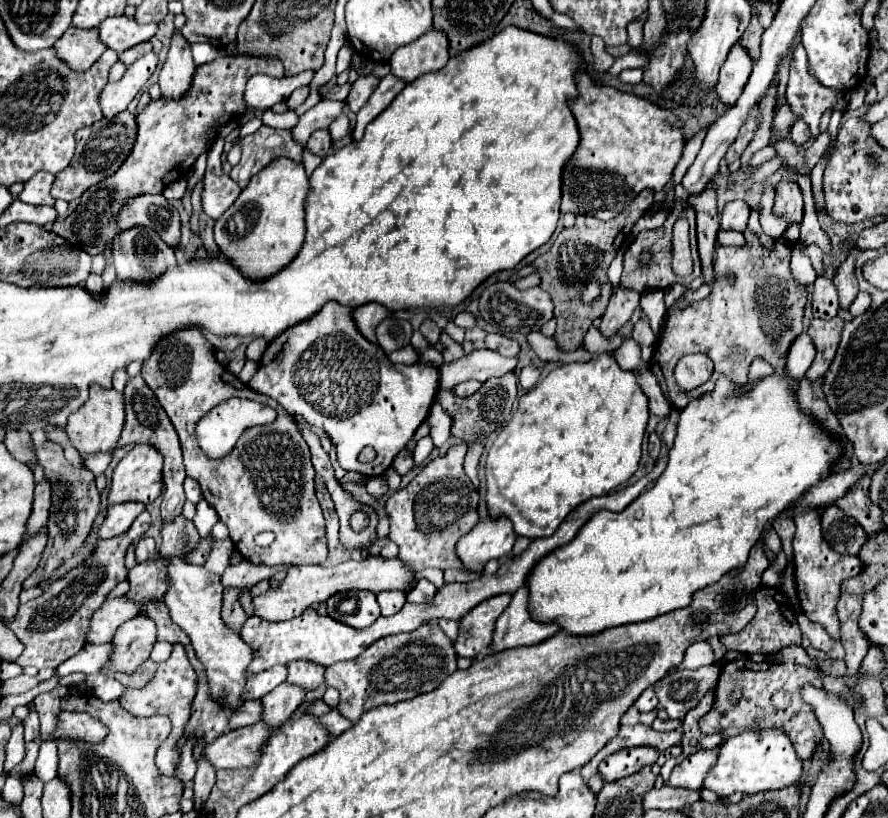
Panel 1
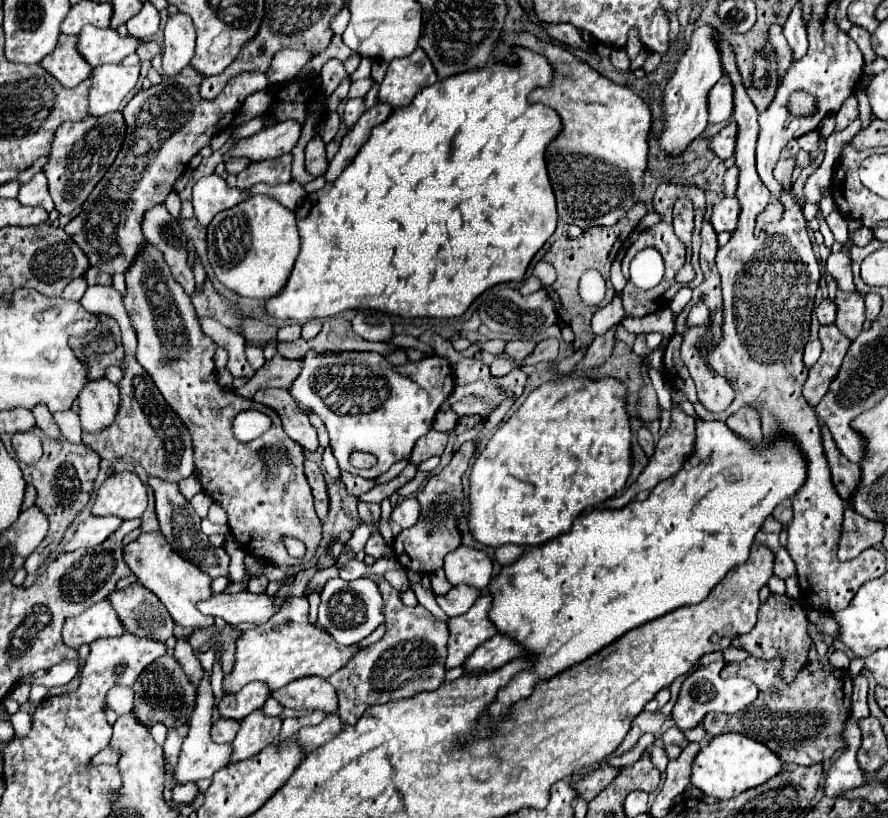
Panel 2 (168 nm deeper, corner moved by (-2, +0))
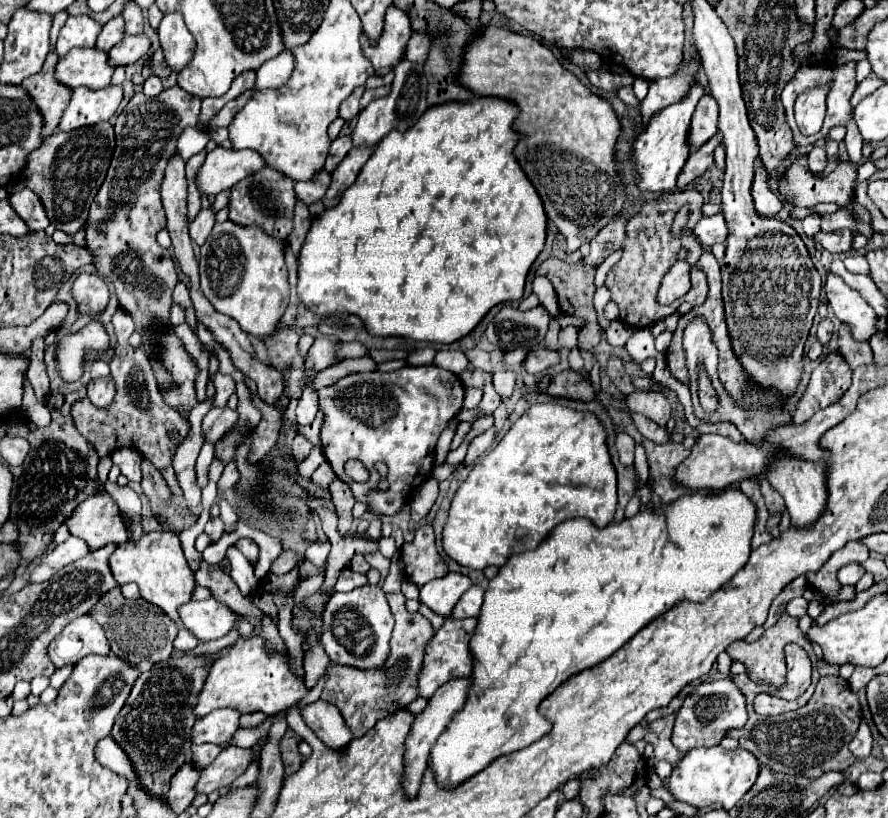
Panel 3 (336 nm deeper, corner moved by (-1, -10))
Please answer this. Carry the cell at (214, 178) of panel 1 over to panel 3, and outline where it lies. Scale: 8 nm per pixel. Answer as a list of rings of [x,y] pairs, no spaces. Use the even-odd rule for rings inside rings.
[[[210,208],[200,210],[200,214],[198,214],[198,216],[194,218],[194,222],[190,224],[190,238],[192,238],[198,246],[202,246],[202,244],[206,242],[208,234],[212,232],[212,228],[214,228],[214,212],[212,212]]]

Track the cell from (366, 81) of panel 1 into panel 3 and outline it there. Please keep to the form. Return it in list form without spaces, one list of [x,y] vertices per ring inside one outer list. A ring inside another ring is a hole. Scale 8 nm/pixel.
[[[338,136],[338,138],[332,142],[332,146],[330,146],[330,154],[328,154],[328,158],[326,158],[324,170],[326,170],[328,174],[332,174],[332,172],[336,170],[336,166],[344,160],[344,156],[346,156],[350,150],[352,150],[352,146],[350,146],[350,136]]]

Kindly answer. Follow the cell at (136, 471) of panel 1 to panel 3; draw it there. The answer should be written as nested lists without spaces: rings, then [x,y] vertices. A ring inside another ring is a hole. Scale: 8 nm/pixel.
[[[100,492],[80,502],[66,520],[66,526],[68,532],[82,538],[90,550],[128,540],[128,532],[118,516],[118,506],[108,492]]]

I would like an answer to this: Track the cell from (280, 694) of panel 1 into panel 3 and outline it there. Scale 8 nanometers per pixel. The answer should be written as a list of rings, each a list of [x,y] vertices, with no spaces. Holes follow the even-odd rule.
[[[236,746],[224,748],[218,754],[218,758],[200,772],[200,778],[196,782],[196,794],[210,794],[214,790],[228,788],[248,768],[250,762],[252,762],[250,748]]]

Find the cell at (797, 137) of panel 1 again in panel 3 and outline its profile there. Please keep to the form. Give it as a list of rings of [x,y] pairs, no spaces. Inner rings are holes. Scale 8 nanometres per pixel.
[[[814,146],[812,152],[808,154],[808,168],[814,172],[814,174],[820,174],[824,172],[826,168],[826,150],[822,146]]]

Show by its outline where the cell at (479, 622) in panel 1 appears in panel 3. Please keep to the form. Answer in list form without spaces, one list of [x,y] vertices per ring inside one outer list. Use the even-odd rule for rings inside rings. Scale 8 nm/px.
[[[448,618],[442,628],[430,638],[424,650],[424,662],[422,670],[418,674],[418,698],[430,698],[442,684],[446,684],[452,678],[466,678],[470,676],[472,670],[472,658],[468,650],[468,642],[474,634],[476,628],[476,618],[464,618],[464,620],[454,620]]]

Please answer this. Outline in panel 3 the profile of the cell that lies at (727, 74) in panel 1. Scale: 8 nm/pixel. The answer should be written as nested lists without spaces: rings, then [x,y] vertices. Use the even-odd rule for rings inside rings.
[[[702,96],[694,118],[690,120],[690,148],[700,148],[718,132],[718,102],[712,96]]]

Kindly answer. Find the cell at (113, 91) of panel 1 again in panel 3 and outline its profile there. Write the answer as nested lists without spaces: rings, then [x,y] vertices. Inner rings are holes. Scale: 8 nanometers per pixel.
[[[106,86],[102,90],[78,88],[72,92],[70,102],[60,118],[58,130],[70,132],[82,126],[92,126],[108,120],[122,102],[122,86]]]

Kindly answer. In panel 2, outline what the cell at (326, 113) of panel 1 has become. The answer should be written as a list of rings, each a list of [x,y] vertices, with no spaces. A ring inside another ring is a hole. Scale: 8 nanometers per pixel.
[[[285,120],[271,128],[263,128],[261,132],[239,140],[237,146],[225,154],[225,160],[229,160],[231,156],[247,156],[255,162],[289,154],[297,146],[301,130],[303,126],[295,124],[295,120]]]

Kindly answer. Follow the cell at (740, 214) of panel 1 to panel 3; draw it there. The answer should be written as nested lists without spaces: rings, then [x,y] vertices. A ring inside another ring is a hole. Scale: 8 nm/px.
[[[716,214],[716,216],[710,216],[710,218],[702,218],[702,220],[692,228],[692,234],[696,236],[696,240],[698,240],[702,246],[712,246],[712,244],[716,244],[716,242],[726,242],[726,238],[728,238],[728,228],[726,228],[724,216],[722,216],[722,214]]]

